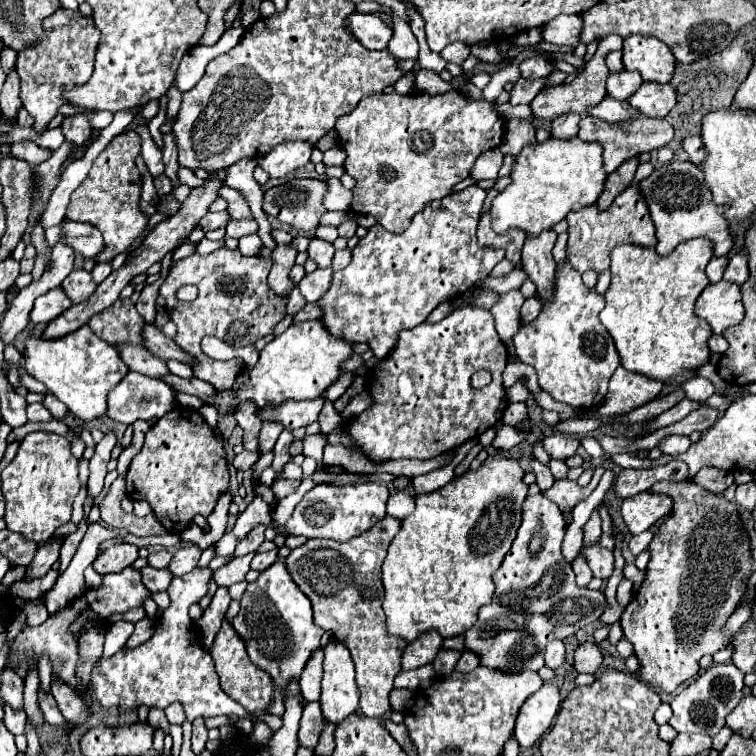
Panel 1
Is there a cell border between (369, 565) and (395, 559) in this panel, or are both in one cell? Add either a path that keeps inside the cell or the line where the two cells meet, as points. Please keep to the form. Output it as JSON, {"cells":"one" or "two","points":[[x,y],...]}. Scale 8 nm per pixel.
{"cells":"two","points":[[401,521],[400,531],[397,531],[392,543],[389,543],[388,551],[381,567],[381,581],[384,587],[382,606],[386,618]]}

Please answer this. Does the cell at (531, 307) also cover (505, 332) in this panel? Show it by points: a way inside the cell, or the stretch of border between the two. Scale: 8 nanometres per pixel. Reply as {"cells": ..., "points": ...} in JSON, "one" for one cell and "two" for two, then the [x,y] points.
{"cells":"two","points":[[521,325],[519,319],[520,308],[522,307],[522,304],[524,304],[525,298]]}

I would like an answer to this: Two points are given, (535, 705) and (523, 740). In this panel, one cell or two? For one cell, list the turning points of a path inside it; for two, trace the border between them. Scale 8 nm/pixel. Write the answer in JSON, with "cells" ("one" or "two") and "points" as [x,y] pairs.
{"cells":"one","points":[[534,723]]}

